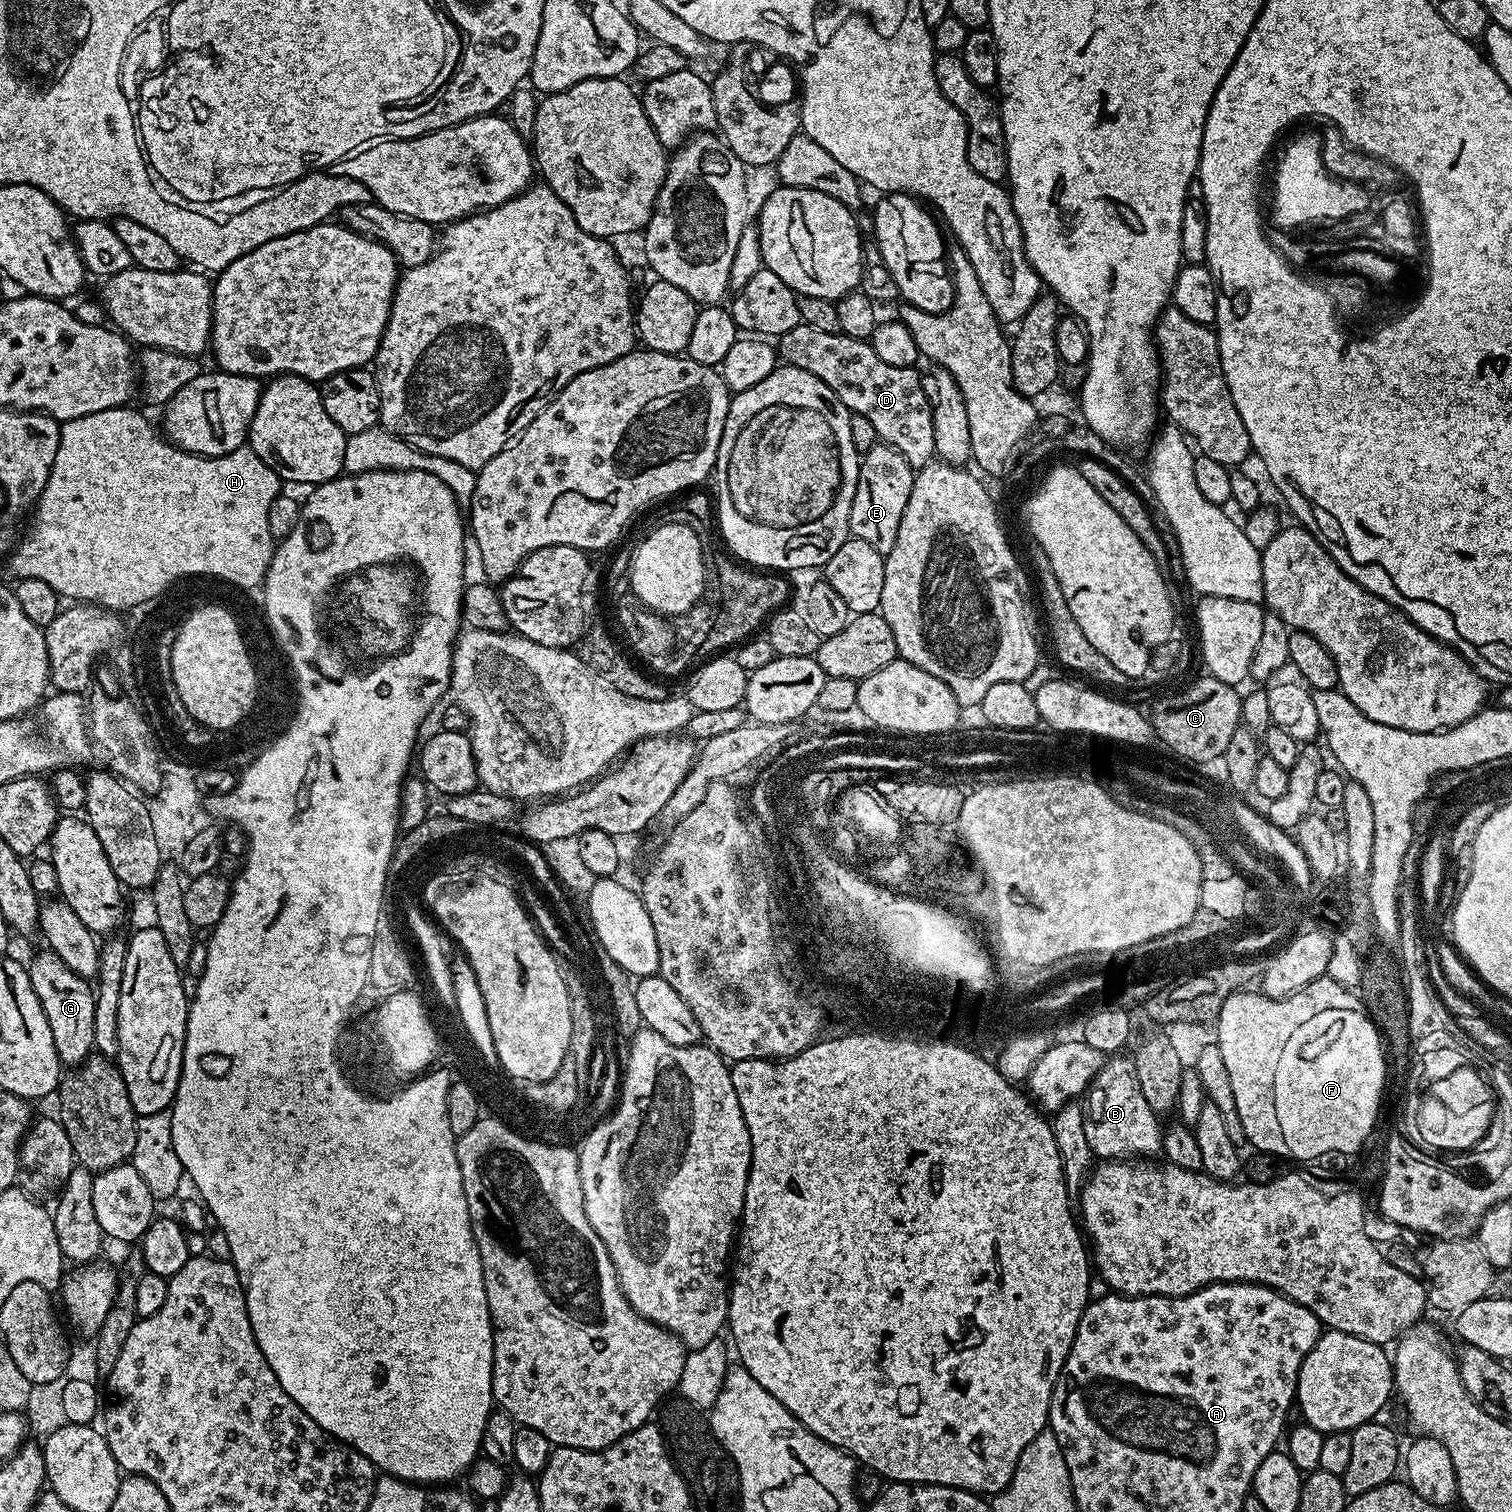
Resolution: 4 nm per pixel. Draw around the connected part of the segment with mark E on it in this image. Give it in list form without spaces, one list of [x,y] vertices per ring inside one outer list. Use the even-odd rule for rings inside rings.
[[[878,442],[869,452],[863,453],[858,486],[850,506],[849,533],[855,539],[870,542],[874,550],[887,554],[898,538],[898,526],[902,526],[902,514],[906,514],[906,502],[910,502],[910,490],[915,481],[916,472],[906,458],[888,444]]]

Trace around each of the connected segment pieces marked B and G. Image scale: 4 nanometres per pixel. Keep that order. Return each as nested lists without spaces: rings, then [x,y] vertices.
[[[1116,1054],[1105,1059],[1082,1104],[1086,1142],[1090,1142],[1093,1157],[1103,1158],[1105,1161],[1152,1158],[1162,1148],[1162,1127],[1156,1121],[1159,1120],[1158,1113],[1150,1110],[1150,1102],[1142,1098],[1135,1059],[1131,1055],[1124,1055],[1128,1054]]]
[[[49,950],[35,953],[27,966],[30,986],[34,986],[34,994],[38,994],[38,1002],[42,1002],[42,1010],[46,1010],[46,1022],[50,1022],[50,1035],[54,1037],[54,1050],[58,1054],[61,1065],[79,1066],[93,1055],[94,1042],[94,1006],[96,994],[93,985],[66,966],[58,954]]]

